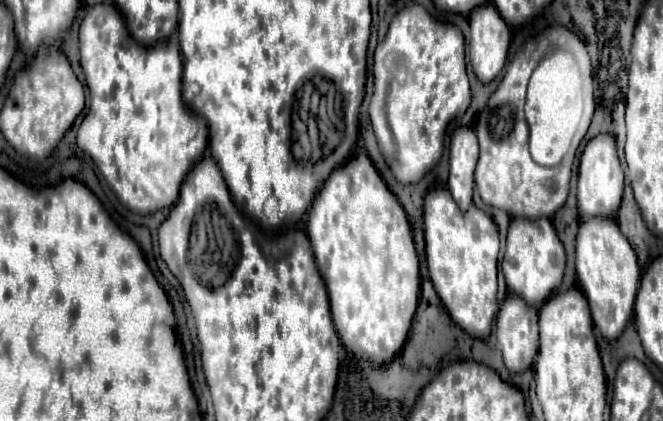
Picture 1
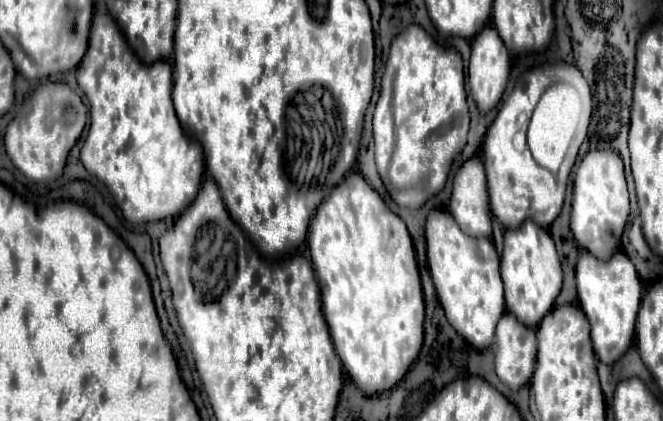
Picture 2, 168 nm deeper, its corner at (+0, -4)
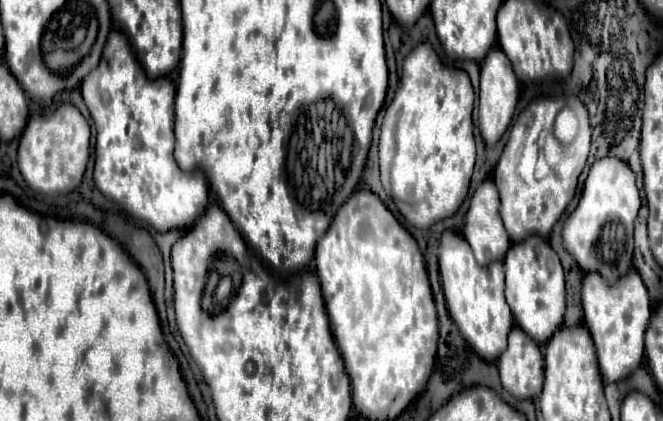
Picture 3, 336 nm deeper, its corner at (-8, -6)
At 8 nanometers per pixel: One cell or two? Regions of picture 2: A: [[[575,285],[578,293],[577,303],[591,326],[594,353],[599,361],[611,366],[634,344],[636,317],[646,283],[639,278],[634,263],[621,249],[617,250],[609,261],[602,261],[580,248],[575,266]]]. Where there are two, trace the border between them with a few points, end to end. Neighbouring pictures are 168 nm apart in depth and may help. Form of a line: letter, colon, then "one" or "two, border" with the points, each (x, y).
A: one

